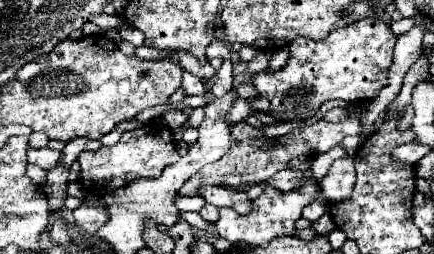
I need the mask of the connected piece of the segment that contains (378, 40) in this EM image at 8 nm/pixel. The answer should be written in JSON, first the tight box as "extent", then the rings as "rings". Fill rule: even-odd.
{"extent":[247,19,395,121],"rings":[[[363,19],[357,21],[353,25],[341,27],[337,31],[331,31],[325,39],[321,41],[313,41],[313,39],[293,39],[289,43],[289,53],[291,59],[287,63],[287,67],[283,67],[281,71],[273,71],[273,73],[255,73],[253,75],[253,87],[257,91],[255,97],[249,97],[247,103],[253,111],[257,113],[267,113],[275,119],[283,119],[283,121],[305,121],[311,119],[325,101],[331,99],[341,99],[347,103],[363,103],[365,99],[375,99],[379,95],[379,91],[387,85],[387,71],[393,63],[393,47],[395,47],[395,35],[391,33],[391,29],[387,27],[387,23],[379,21],[379,19]]]}

